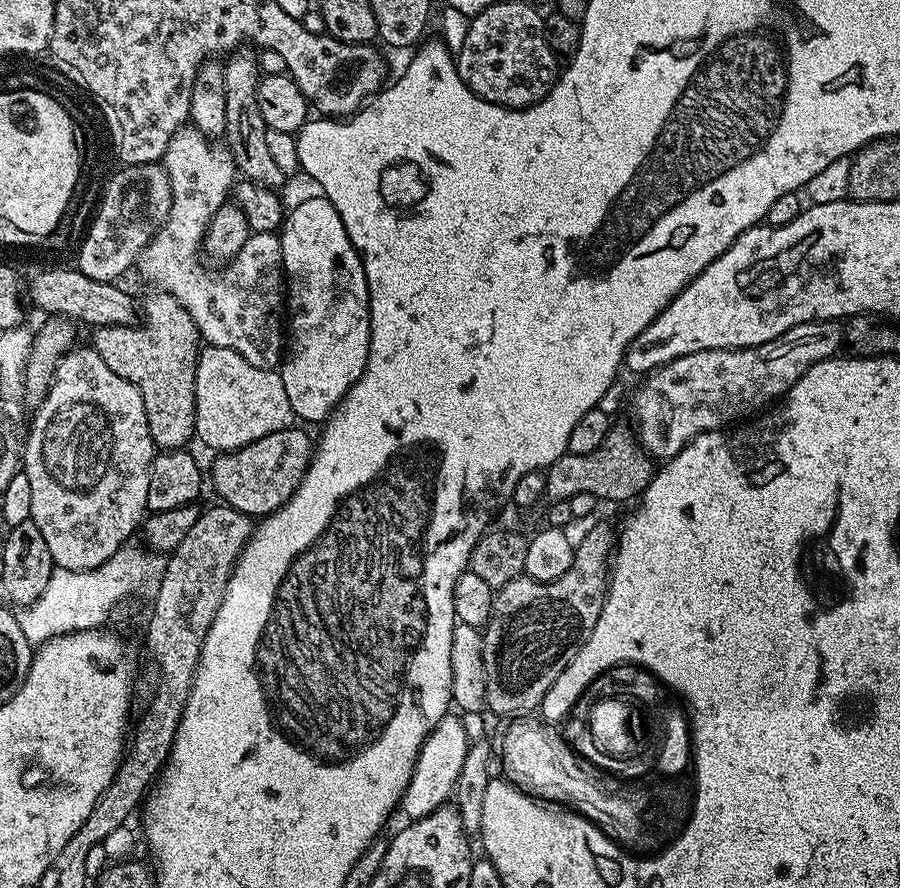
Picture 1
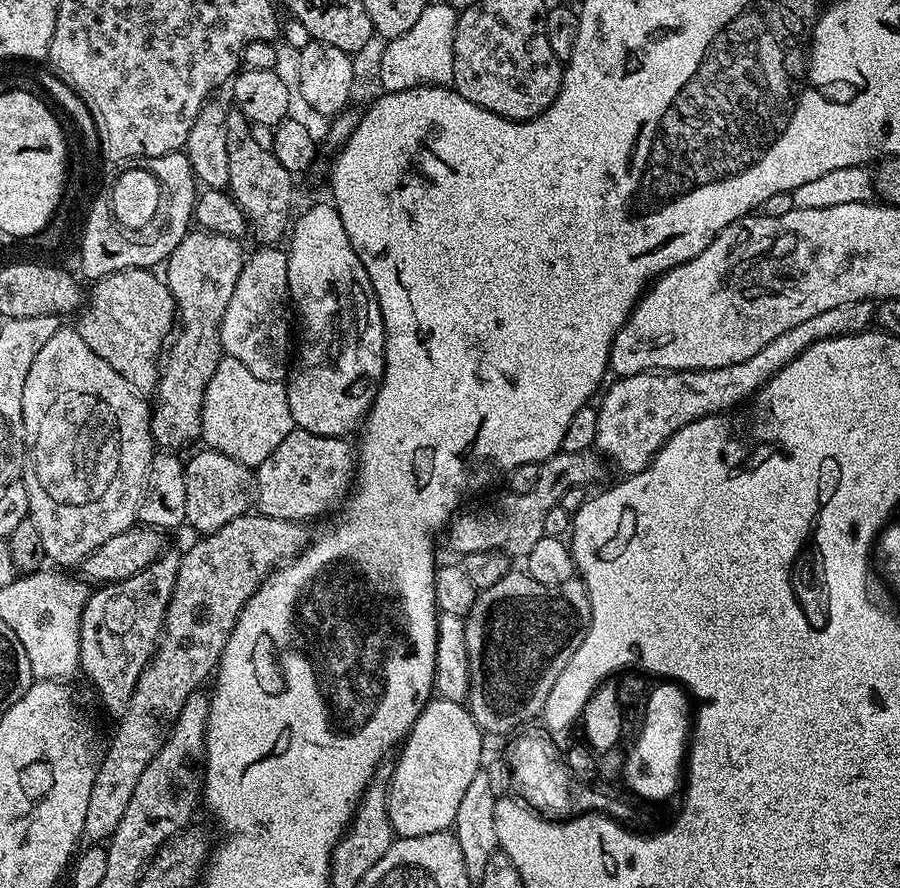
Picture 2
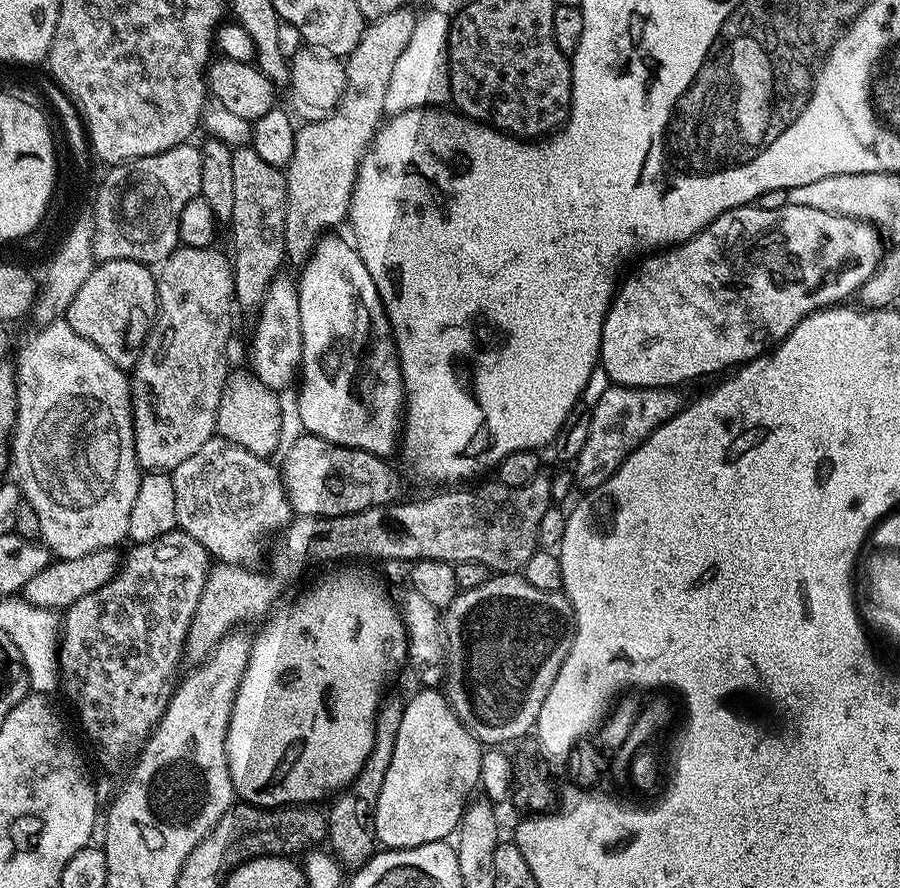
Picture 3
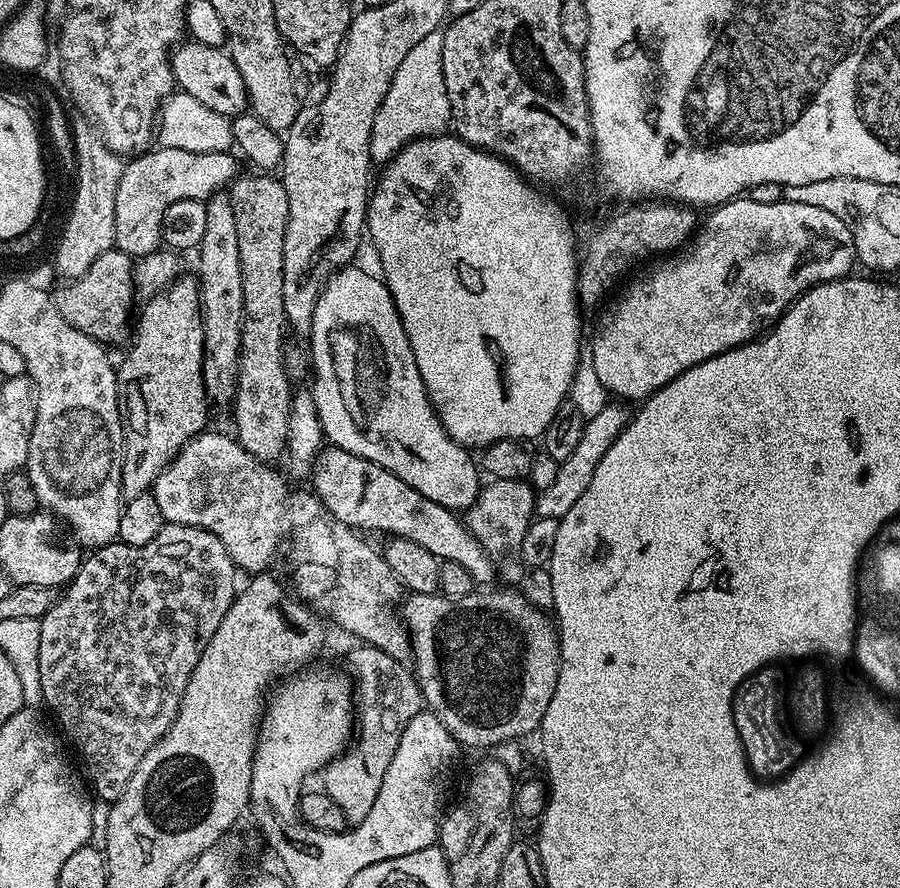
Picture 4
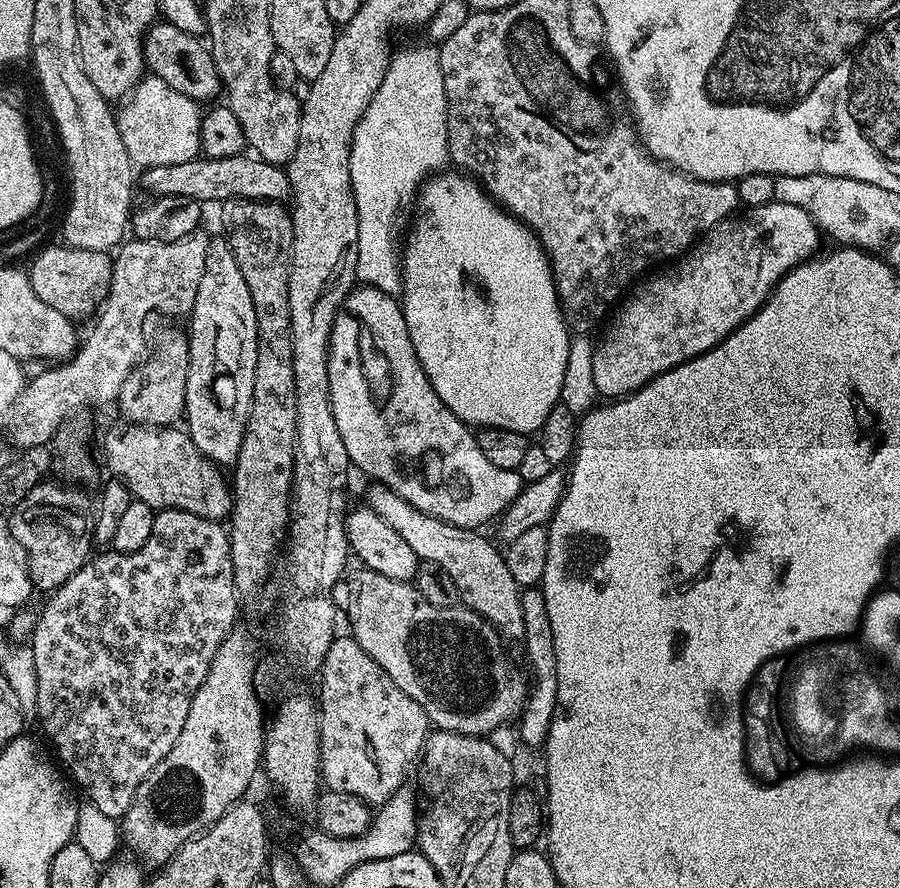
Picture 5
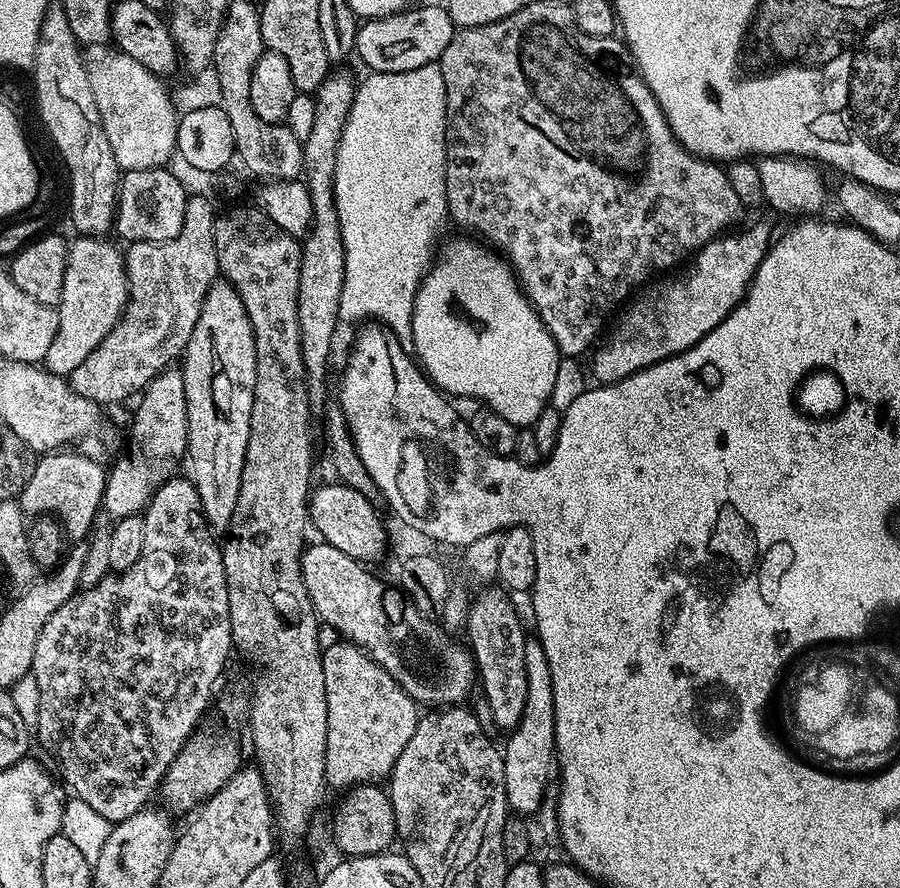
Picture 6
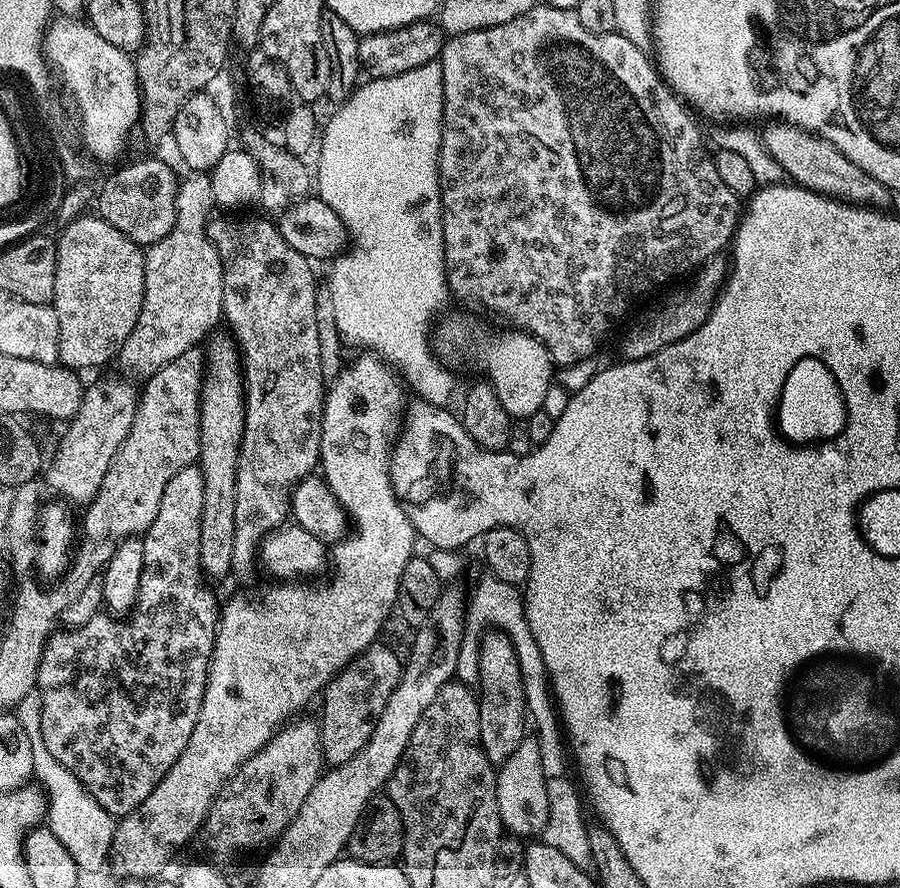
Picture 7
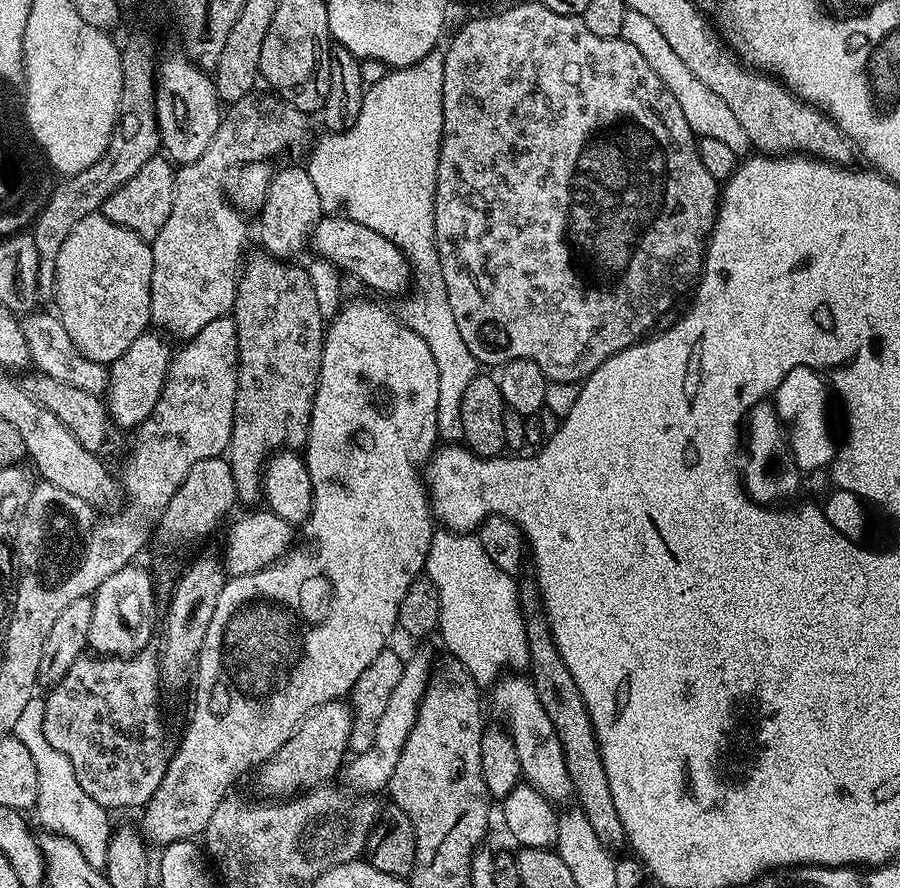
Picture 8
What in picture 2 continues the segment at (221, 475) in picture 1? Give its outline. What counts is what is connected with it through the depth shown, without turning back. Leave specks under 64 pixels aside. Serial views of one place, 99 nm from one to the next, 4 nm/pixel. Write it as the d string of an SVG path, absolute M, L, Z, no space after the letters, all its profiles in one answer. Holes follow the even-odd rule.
M295 427L269 457L254 468L254 504L260 507L257 508L259 515L304 522L307 516L316 516L327 508L335 509L347 497L358 467L357 453L348 442L339 436L319 436Z

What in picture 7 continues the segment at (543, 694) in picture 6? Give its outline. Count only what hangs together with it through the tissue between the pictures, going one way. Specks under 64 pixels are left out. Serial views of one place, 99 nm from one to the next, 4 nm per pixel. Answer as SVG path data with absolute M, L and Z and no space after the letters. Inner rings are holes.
M525 738L518 750L514 750L514 754L504 764L499 765L496 773L500 823L511 835L521 838L536 838L541 835L548 816L546 788L547 779L542 772L539 742L536 738Z

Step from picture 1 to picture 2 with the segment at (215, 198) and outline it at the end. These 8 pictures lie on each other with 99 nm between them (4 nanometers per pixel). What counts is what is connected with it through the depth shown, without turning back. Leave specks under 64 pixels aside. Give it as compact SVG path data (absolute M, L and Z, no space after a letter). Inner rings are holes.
M260 246L257 252L247 257L244 269L234 286L234 298L226 306L226 312L220 323L220 347L227 355L233 356L250 370L257 378L275 380L280 376L280 364L276 361L276 352L272 349L272 327L276 324L276 315L280 312L280 303L286 300L288 290L288 254L280 246Z

